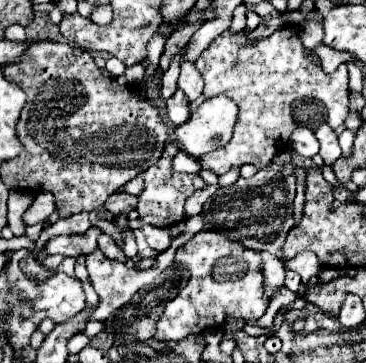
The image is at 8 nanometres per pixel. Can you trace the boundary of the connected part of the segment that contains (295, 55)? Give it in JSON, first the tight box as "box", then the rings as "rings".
{"box":[196,26,350,176],"rings":[[[286,26],[258,42],[250,42],[246,32],[232,34],[226,30],[200,54],[196,66],[206,82],[206,98],[226,94],[234,98],[240,108],[230,144],[200,158],[204,168],[218,176],[244,164],[264,168],[282,150],[282,138],[286,144],[296,126],[306,124],[316,130],[326,122],[330,128],[338,128],[348,116],[350,88],[346,64],[334,74],[326,74],[318,64],[312,64],[306,58],[306,50],[294,26]]]}

